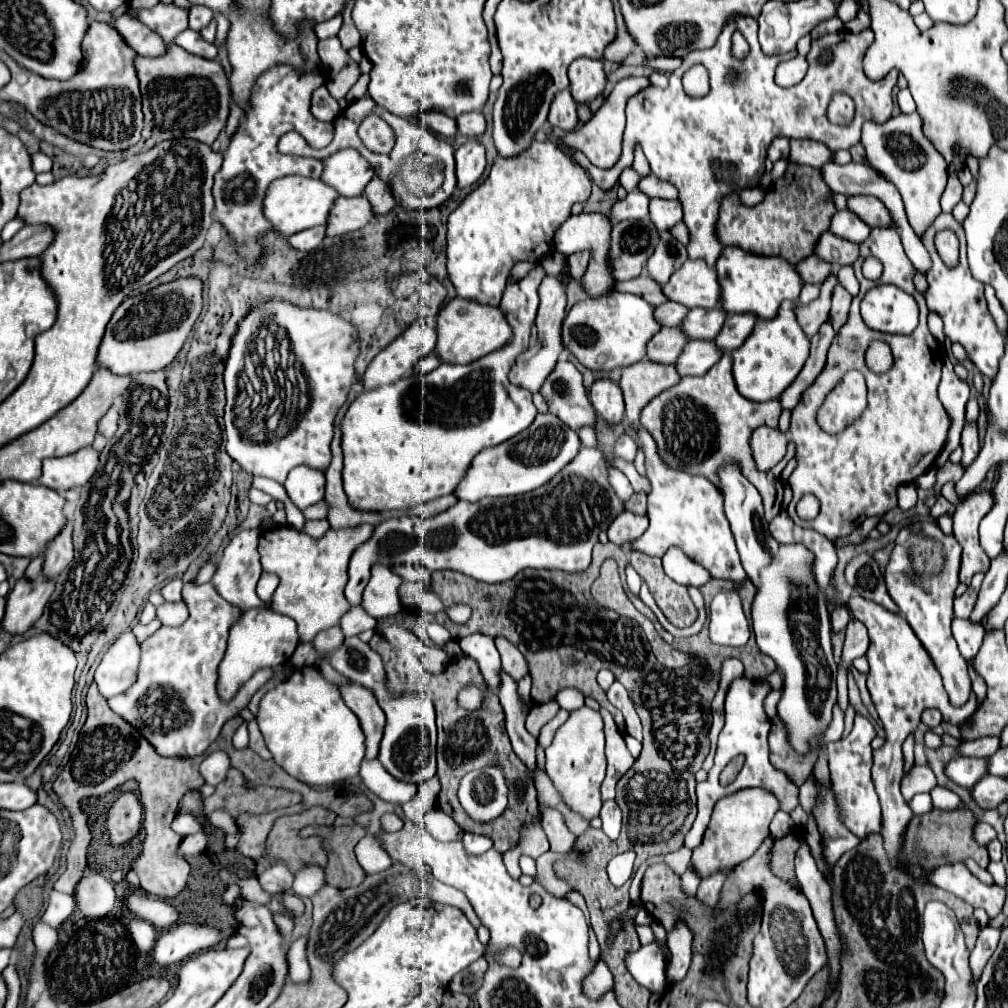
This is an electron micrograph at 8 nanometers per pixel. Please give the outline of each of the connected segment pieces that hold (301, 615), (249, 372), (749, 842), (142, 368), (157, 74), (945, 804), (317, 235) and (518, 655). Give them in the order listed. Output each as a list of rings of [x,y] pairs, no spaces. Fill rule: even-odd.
[[[360,524],[354,528],[330,528],[322,538],[312,538],[304,532],[294,532],[290,526],[274,526],[262,530],[258,552],[262,570],[272,572],[280,578],[280,588],[272,596],[272,610],[286,614],[298,624],[300,642],[310,642],[320,630],[338,626],[340,618],[350,610],[344,600],[344,586],[348,580],[348,560],[352,552],[370,538],[374,526]]]
[[[270,300],[254,306],[238,326],[224,370],[228,400],[224,414],[224,448],[228,456],[248,474],[272,478],[280,484],[286,480],[292,468],[302,464],[316,470],[326,470],[332,458],[330,440],[334,434],[334,418],[338,408],[346,402],[348,390],[354,382],[356,356],[356,330],[352,324],[328,310],[298,308],[284,300]],[[267,323],[282,324],[282,356],[278,356],[278,360],[266,360],[266,356],[262,356],[258,364],[248,366],[246,352],[249,345],[259,329],[266,328]],[[240,432],[246,436],[246,440],[240,436]]]
[[[746,788],[730,796],[724,796],[714,806],[712,820],[708,824],[702,844],[692,852],[690,864],[694,864],[694,872],[698,872],[698,878],[704,880],[714,872],[730,870],[742,860],[750,858],[760,848],[764,836],[768,834],[768,826],[778,810],[778,798],[772,792],[766,792],[764,788]]]
[[[182,278],[162,284],[146,294],[126,298],[106,326],[98,348],[98,368],[108,368],[118,376],[154,372],[168,366],[180,352],[202,310],[202,280]]]
[[[170,44],[158,58],[136,56],[134,68],[138,70],[144,118],[158,142],[192,138],[210,146],[216,140],[226,124],[232,98],[228,78],[216,60],[194,56],[184,48]]]
[[[934,786],[930,790],[930,796],[932,796],[934,808],[940,808],[940,810],[956,810],[960,806],[960,798],[952,790],[948,790],[948,788]]]
[[[326,226],[308,228],[308,230],[302,230],[302,232],[294,234],[294,236],[290,236],[290,238],[288,238],[288,244],[290,244],[294,250],[304,250],[304,252],[308,252],[308,250],[314,250],[314,248],[322,242],[322,238],[326,236],[324,232],[326,232]]]
[[[498,637],[495,639],[495,645],[500,652],[500,658],[502,658],[502,668],[514,676],[518,680],[518,674],[522,674],[522,666],[528,666],[526,664],[526,658],[522,656],[522,652],[518,652],[518,648],[514,648],[514,644],[510,644],[506,638]]]

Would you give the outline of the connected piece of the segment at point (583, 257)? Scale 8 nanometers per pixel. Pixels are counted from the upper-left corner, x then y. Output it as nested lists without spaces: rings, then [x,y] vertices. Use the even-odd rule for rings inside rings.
[[[583,251],[569,256],[570,272],[574,279],[581,279],[588,266],[590,259],[590,252]]]

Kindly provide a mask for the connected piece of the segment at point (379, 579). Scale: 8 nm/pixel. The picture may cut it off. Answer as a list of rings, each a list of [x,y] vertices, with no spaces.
[[[374,566],[372,578],[362,598],[362,608],[366,610],[366,614],[370,614],[372,618],[386,618],[402,612],[402,602],[398,596],[402,582],[404,580],[390,568]]]

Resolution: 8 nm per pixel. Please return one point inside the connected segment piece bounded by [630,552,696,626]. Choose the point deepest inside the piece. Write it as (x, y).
(672, 599)

